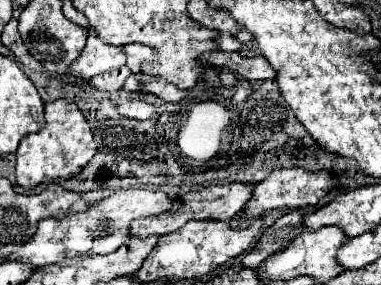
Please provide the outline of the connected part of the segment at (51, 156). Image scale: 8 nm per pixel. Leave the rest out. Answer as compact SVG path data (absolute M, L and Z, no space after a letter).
M58 98L46 102L44 112L46 112L46 126L36 134L24 136L16 150L16 182L26 190L40 182L72 178L94 158L98 150L90 124L76 106L76 102Z

